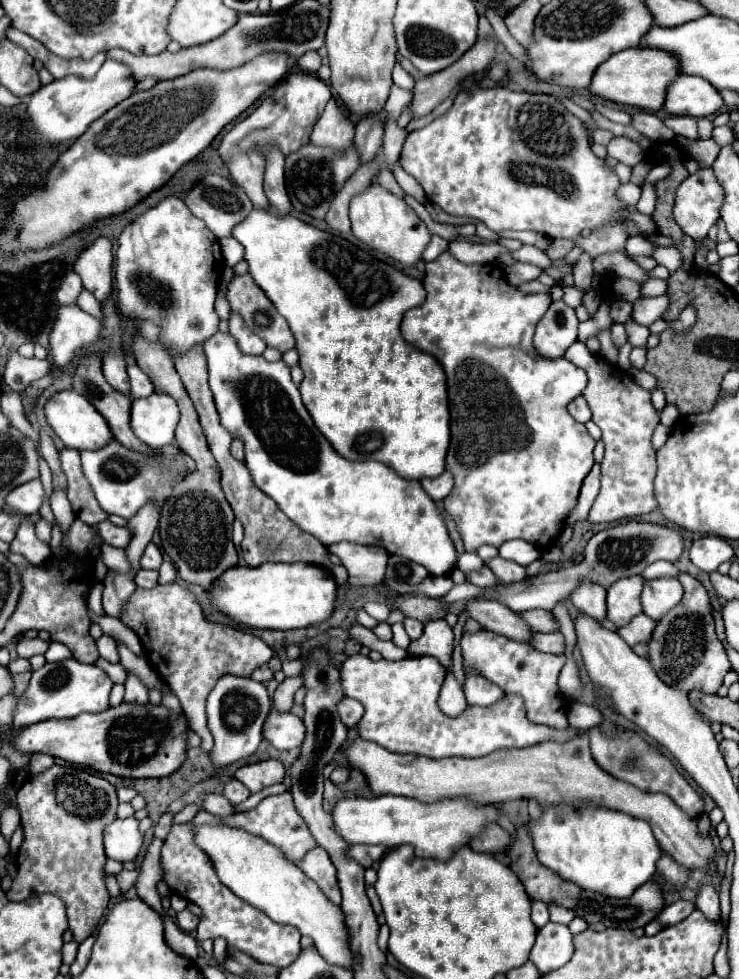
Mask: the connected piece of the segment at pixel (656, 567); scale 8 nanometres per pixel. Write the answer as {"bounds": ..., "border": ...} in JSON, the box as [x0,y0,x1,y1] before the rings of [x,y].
{"bounds":[644,562,680,580],"border":[[[654,562],[654,564],[650,564],[646,568],[644,578],[646,580],[650,580],[650,578],[664,578],[664,576],[678,578],[678,574],[680,574],[680,570],[674,564],[670,564],[670,562]]]}

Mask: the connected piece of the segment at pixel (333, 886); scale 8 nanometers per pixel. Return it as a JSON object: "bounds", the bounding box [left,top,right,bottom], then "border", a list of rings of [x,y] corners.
{"bounds":[298,846,340,904],"border":[[[320,846],[310,850],[304,860],[298,864],[302,868],[302,872],[312,878],[322,892],[336,904],[340,904],[340,888],[338,888],[338,880],[336,880],[336,868],[328,856],[328,852],[324,852]]]}

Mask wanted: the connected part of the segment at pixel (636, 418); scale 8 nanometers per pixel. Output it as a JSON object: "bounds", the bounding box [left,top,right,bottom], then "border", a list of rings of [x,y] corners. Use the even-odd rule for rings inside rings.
{"bounds":[564,342,660,524],"border":[[[574,342],[566,350],[564,358],[588,374],[588,386],[582,396],[586,398],[592,410],[592,420],[602,430],[602,440],[606,444],[602,460],[602,488],[590,508],[588,520],[594,524],[616,522],[654,510],[658,506],[654,498],[654,478],[658,466],[652,434],[660,418],[650,402],[650,392],[640,388],[622,368],[610,364],[600,354],[592,354],[584,342]]]}

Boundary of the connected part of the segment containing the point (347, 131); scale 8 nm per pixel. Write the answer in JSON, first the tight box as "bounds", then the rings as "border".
{"bounds":[310,98,354,148],"border":[[[334,98],[328,100],[322,116],[318,118],[310,142],[332,148],[344,148],[354,142],[354,122],[344,114]]]}

